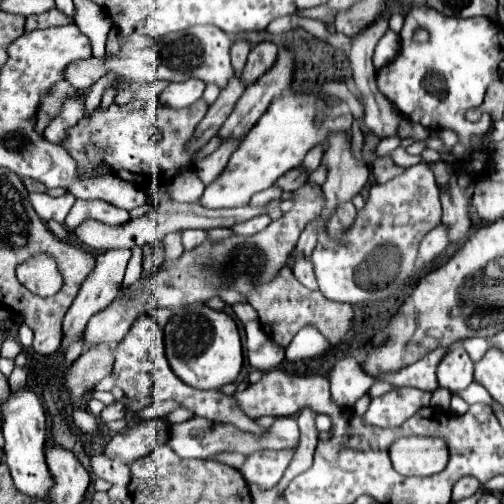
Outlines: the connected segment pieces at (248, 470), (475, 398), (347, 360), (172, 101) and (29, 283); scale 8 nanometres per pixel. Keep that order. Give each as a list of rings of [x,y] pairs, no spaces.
[[[294,450],[256,452],[256,454],[250,454],[246,458],[240,472],[248,484],[258,486],[262,490],[270,490],[280,482],[292,456],[294,456]]]
[[[472,382],[470,388],[466,388],[464,392],[458,392],[458,396],[464,398],[468,404],[478,404],[478,402],[482,402],[482,404],[492,406],[492,398],[490,398],[488,390],[486,390],[482,384],[476,384],[476,382]]]
[[[342,354],[336,358],[334,366],[326,374],[330,382],[330,392],[336,404],[350,406],[370,390],[370,386],[376,382],[372,376],[364,374],[360,370],[360,362],[354,354]]]
[[[184,80],[184,82],[172,82],[164,92],[162,92],[162,102],[166,102],[172,108],[186,108],[194,104],[202,92],[204,92],[204,82],[202,80]]]
[[[36,256],[16,268],[18,280],[38,296],[54,296],[62,288],[62,276],[52,256]]]

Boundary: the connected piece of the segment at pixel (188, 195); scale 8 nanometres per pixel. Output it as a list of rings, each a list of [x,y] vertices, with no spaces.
[[[190,170],[190,172],[174,176],[174,180],[166,186],[166,190],[170,192],[172,200],[178,200],[178,202],[196,202],[202,196],[202,192],[204,192],[204,184],[196,176],[196,172]]]

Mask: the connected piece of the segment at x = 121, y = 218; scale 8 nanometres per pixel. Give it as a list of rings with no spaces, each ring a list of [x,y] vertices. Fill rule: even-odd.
[[[76,200],[70,214],[66,216],[64,226],[68,232],[74,232],[86,220],[98,220],[110,226],[122,226],[130,220],[130,212],[100,200]]]

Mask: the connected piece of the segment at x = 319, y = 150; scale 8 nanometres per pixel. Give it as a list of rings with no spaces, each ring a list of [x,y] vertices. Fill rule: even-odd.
[[[318,144],[316,148],[312,148],[312,150],[306,154],[306,158],[304,158],[304,168],[306,168],[308,172],[314,172],[314,170],[320,166],[322,154],[324,154],[324,148],[322,148],[322,144]]]

